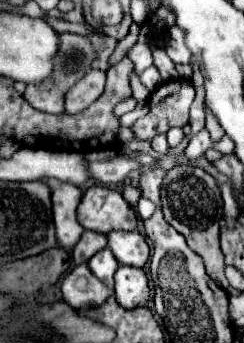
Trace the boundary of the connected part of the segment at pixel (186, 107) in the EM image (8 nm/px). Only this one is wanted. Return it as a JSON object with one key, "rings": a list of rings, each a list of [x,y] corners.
{"rings":[[[166,81],[156,91],[166,91],[170,95],[160,101],[152,101],[148,115],[138,119],[132,127],[136,137],[142,141],[152,141],[154,135],[166,133],[172,127],[184,127],[190,119],[190,105],[194,101],[192,81]]]}

